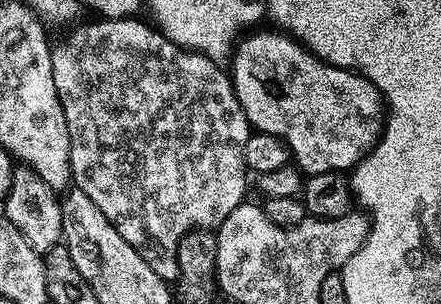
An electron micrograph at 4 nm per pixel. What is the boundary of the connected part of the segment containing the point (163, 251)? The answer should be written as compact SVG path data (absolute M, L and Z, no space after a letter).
M113 17L111 19L92 19L89 25L82 25L74 30L65 45L56 45L52 51L52 70L54 71L54 87L58 91L58 99L62 103L62 111L66 115L66 127L70 131L70 171L72 185L86 193L91 200L106 215L117 229L118 234L128 233L128 209L138 210L140 216L140 236L146 239L146 258L151 270L160 275L166 282L175 282L178 263L176 248L191 229L215 230L238 206L245 204L244 192L248 189L249 170L244 164L244 152L250 126L242 107L236 98L236 89L232 78L227 72L220 70L221 66L210 57L194 53L175 45L172 40L159 29L153 27L147 20L136 21L132 17Z

